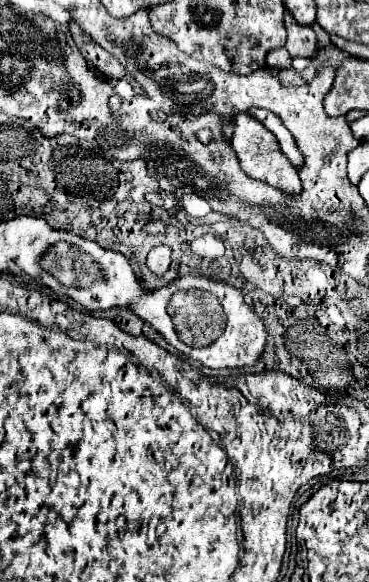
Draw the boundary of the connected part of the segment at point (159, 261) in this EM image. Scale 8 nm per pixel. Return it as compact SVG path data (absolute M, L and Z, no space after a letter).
M157 246L147 256L147 266L155 276L163 276L171 264L171 250L167 246Z

